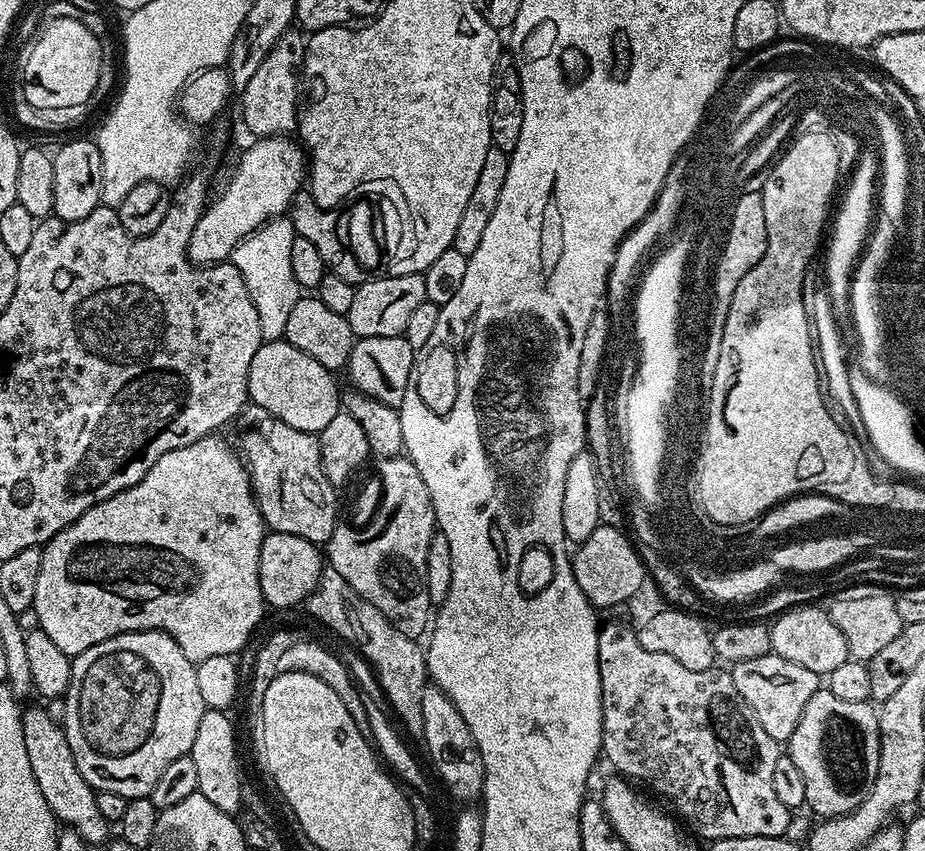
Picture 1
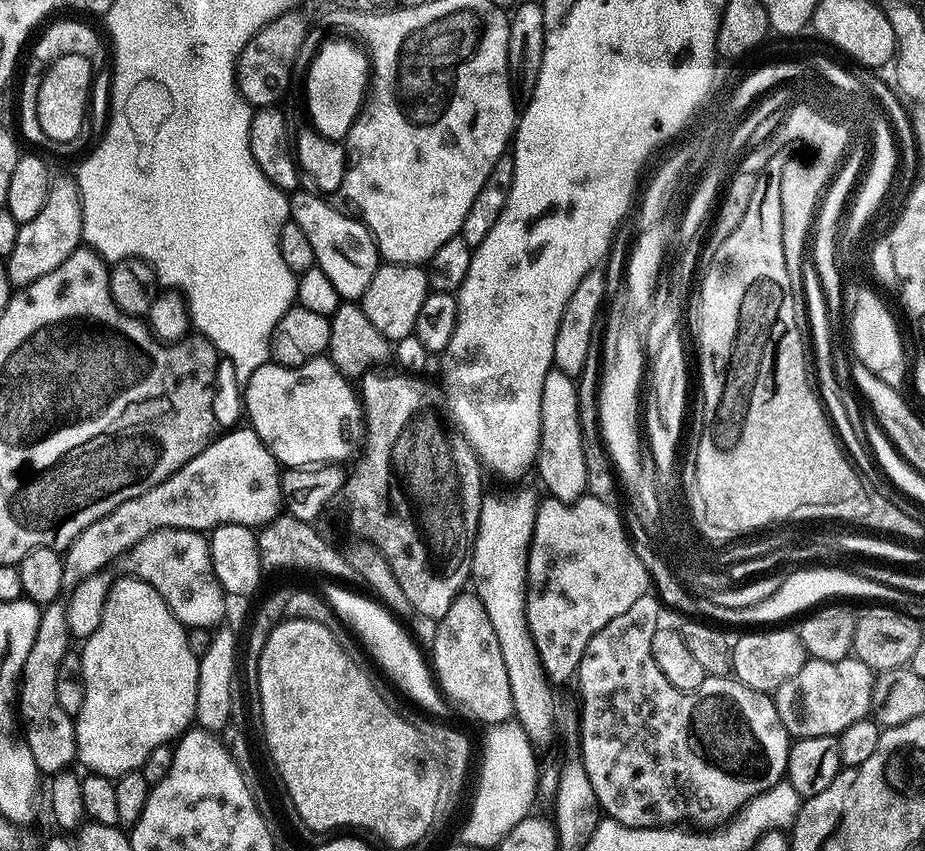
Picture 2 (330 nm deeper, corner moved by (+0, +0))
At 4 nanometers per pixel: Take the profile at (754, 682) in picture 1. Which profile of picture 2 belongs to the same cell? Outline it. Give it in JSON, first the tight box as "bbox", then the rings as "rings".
{"bbox":[774,658,873,737],"rings":[[[811,658],[805,660],[802,670],[794,674],[774,693],[778,718],[793,737],[835,736],[854,722],[865,719],[873,711],[873,669],[860,660],[849,658],[838,662],[822,662]]]}

